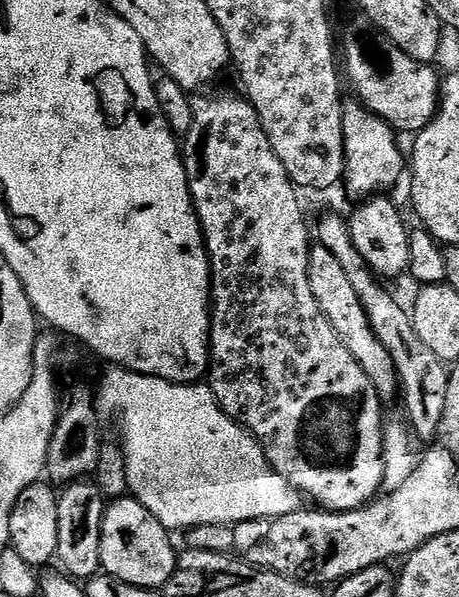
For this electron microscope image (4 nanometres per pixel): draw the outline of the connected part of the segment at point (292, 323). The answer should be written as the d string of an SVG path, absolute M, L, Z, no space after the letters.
M209 92L200 93L191 99L193 128L189 128L189 132L182 139L181 153L187 173L191 202L195 206L195 215L199 217L199 227L203 233L203 243L211 265L211 361L209 363L211 391L217 404L225 412L225 416L229 416L239 426L244 426L262 444L271 467L292 488L299 491L300 495L307 497L308 494L315 501L312 503L316 507L330 510L336 514L344 514L350 510L362 510L380 493L383 486L384 403L379 397L377 388L373 388L369 376L365 376L361 364L357 364L357 360L353 360L349 348L345 348L345 344L341 344L337 332L333 332L329 320L325 320L325 312L321 312L317 300L313 300L313 288L309 288L309 252L313 245L313 238L312 235L311 238L307 235L303 206L299 203L300 191L285 172L285 164L281 164L281 160L277 160L277 152L273 152L273 148L269 144L269 136L257 116L257 112L242 93L207 93Z

